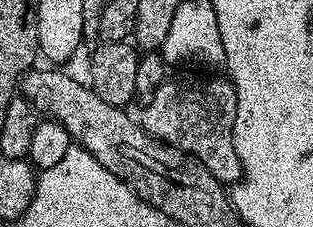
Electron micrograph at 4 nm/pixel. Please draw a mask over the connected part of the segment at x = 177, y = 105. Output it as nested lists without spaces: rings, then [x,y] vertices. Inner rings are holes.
[[[167,78],[156,97],[141,108],[140,122],[145,131],[173,147],[197,157],[223,185],[234,185],[242,179],[240,157],[234,148],[234,122],[238,112],[236,89],[229,78]]]

